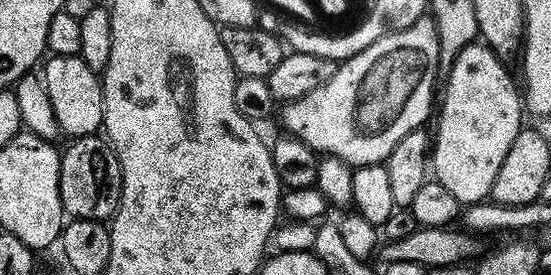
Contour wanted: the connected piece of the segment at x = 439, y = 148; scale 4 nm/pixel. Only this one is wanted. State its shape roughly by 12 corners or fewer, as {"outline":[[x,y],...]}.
{"outline":[[486,43],[444,80],[432,175],[490,199],[524,127],[515,76]]}

